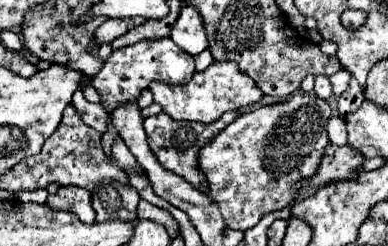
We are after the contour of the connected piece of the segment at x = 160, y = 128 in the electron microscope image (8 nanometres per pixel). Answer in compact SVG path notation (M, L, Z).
M230 111L230 113L224 113L218 121L210 123L210 125L202 125L202 123L190 123L190 121L172 121L166 113L160 113L160 115L152 115L144 121L144 129L146 129L146 135L148 135L148 145L152 149L152 153L156 155L156 159L160 161L162 167L166 167L168 171L184 177L188 183L192 183L198 191L204 193L206 189L206 179L204 175L200 173L200 169L196 167L198 163L198 153L200 149L210 141L214 139L226 125L230 125L234 119L238 117L236 111Z

